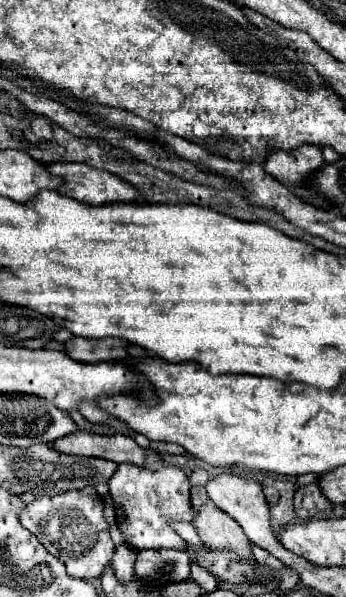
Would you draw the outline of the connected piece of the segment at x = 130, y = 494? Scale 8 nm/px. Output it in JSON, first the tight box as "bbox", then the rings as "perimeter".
{"bbox":[109,464,195,552],"perimeter":[[[121,464],[109,480],[109,496],[117,514],[117,526],[129,548],[135,552],[149,548],[187,550],[187,542],[171,528],[173,522],[191,522],[191,518],[195,518],[191,482],[183,470],[175,466],[147,470],[135,464]]]}

